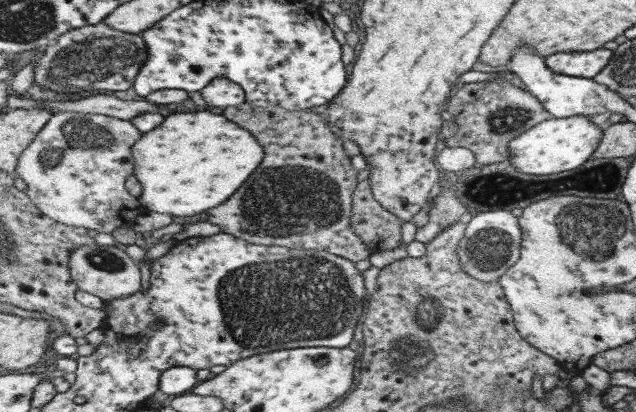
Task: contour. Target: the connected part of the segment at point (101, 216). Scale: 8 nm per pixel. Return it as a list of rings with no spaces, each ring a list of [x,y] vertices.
[[[59,111],[23,152],[16,172],[27,184],[31,200],[55,222],[113,234],[123,226],[135,224],[143,211],[149,212],[125,186],[137,168],[131,146],[139,138],[141,132],[129,120]]]

